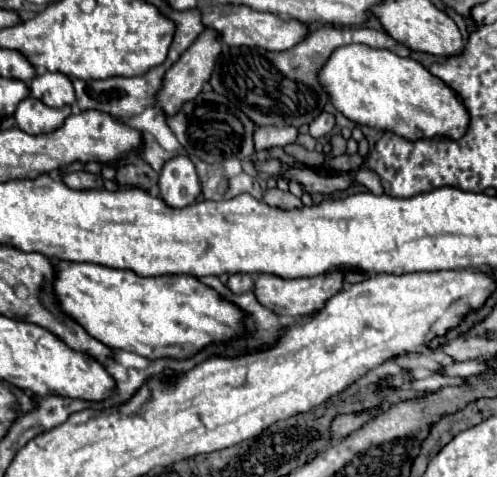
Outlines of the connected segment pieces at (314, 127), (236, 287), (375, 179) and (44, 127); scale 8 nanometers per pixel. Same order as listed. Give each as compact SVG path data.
M322 112L322 114L318 114L318 116L312 120L312 124L310 124L310 134L312 134L314 138L326 136L326 134L332 132L334 122L336 122L334 114L330 114L330 112Z
M232 274L230 280L226 282L226 286L228 286L234 294L250 292L250 290L252 290L252 284L254 284L254 278L248 276L248 274Z
M367 169L357 171L354 180L363 184L364 187L373 194L380 195L384 193L381 180L374 171Z
M26 98L18 104L14 118L18 122L18 128L28 134L46 134L62 126L64 118L70 116L70 106L62 108L50 108L44 106L38 98Z

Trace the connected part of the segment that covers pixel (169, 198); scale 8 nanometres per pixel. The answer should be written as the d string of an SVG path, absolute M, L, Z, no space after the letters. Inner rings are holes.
M188 156L170 158L160 172L160 196L172 208L194 204L200 194L200 180Z

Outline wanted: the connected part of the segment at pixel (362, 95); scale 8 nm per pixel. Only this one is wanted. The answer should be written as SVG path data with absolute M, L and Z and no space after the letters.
M348 44L336 48L318 72L330 102L348 120L378 130L392 130L404 138L460 138L468 128L468 112L456 94L414 58L400 58L390 50Z

